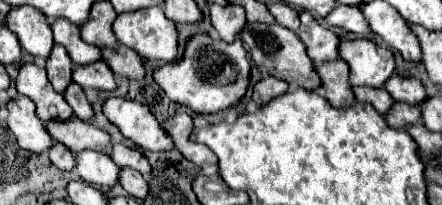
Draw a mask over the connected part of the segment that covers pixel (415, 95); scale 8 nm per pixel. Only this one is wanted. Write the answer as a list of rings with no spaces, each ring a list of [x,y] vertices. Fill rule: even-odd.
[[[394,76],[394,80],[388,80],[384,86],[390,96],[396,102],[406,102],[406,104],[422,104],[426,100],[426,90],[420,80],[416,78],[404,78],[404,76]]]

